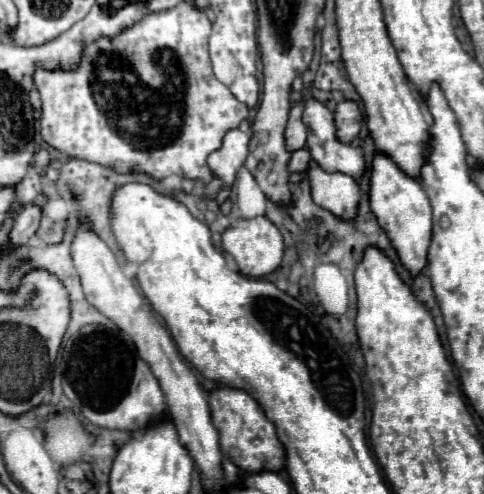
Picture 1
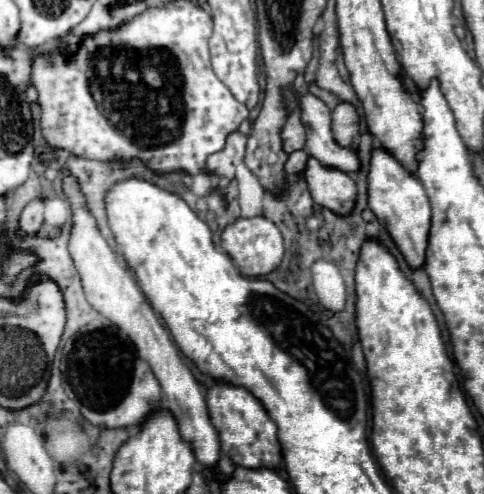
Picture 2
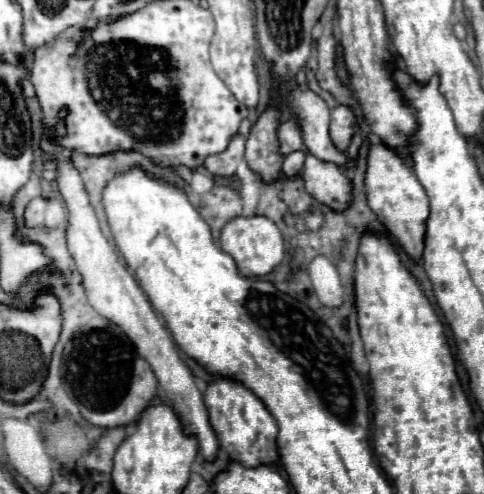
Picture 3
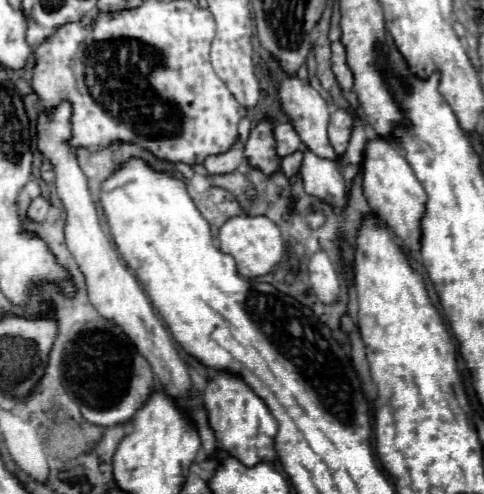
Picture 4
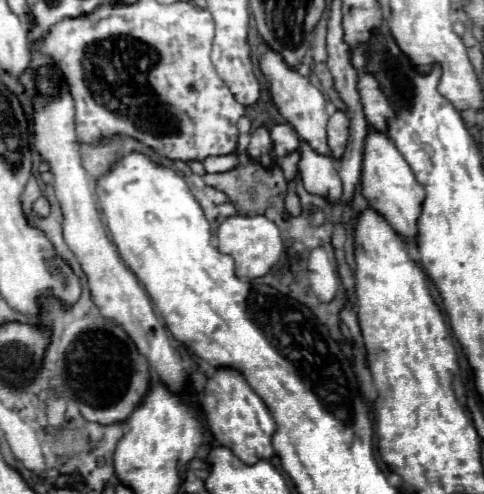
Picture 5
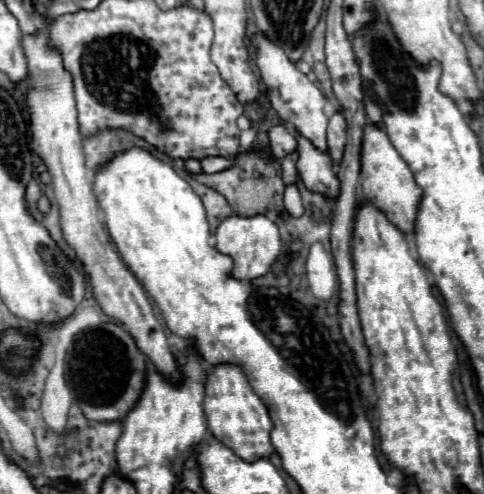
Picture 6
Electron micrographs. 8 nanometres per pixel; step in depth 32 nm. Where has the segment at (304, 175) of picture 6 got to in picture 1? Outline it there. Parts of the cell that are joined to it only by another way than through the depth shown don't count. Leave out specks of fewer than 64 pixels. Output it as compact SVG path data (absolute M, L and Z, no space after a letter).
M314 160L310 162L306 176L310 182L312 198L318 206L344 220L356 216L360 190L352 176L342 172L324 172L324 168L320 168L320 164L316 164Z

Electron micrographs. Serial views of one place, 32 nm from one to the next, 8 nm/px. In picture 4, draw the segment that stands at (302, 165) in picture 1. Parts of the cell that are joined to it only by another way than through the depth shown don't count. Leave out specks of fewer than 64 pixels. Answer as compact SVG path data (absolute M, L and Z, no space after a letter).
M300 150L290 154L290 156L286 156L286 158L282 158L280 160L280 168L282 168L284 176L286 178L294 178L298 174L298 170L300 170L300 162L302 162L302 152Z

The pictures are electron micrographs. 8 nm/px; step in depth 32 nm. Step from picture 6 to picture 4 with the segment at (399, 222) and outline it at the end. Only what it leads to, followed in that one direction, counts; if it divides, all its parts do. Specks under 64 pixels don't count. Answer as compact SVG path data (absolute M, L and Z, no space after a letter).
M376 136L366 142L364 152L364 196L372 208L372 212L402 240L402 244L410 250L420 248L420 218L424 216L426 192L422 184L416 180L412 168L408 166L402 150L390 142L388 138Z

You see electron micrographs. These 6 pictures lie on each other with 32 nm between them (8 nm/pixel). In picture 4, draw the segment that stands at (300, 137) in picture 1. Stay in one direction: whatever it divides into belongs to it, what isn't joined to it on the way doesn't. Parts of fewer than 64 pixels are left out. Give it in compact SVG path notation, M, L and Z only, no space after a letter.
M290 122L276 124L274 126L274 138L276 138L276 154L280 158L284 158L296 150L302 150L302 140L298 138L298 134Z

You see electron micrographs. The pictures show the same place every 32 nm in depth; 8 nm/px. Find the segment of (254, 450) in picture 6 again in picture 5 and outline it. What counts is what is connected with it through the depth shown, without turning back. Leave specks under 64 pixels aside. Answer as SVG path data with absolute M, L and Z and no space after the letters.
M216 368L212 376L206 382L204 396L202 396L202 412L206 416L206 424L210 434L220 446L230 448L244 464L254 464L256 460L270 460L274 456L272 448L272 434L276 430L276 424L272 416L268 416L266 404L256 396L236 368Z

